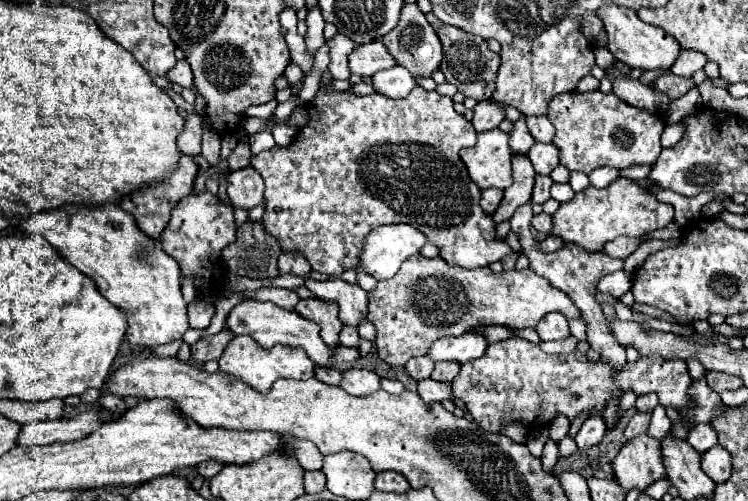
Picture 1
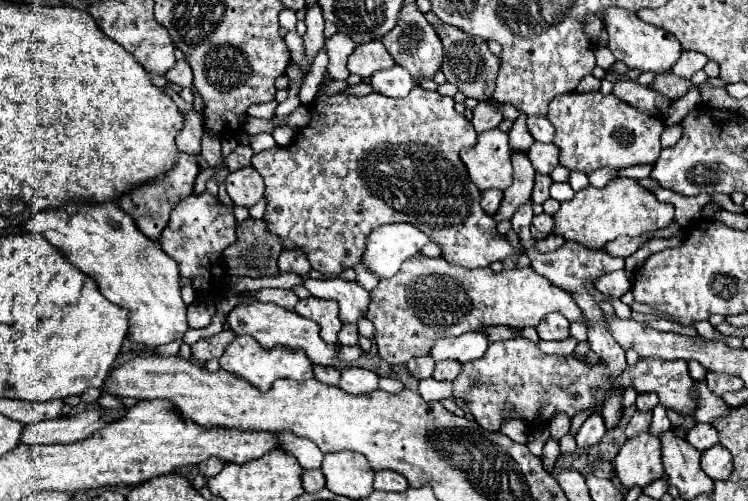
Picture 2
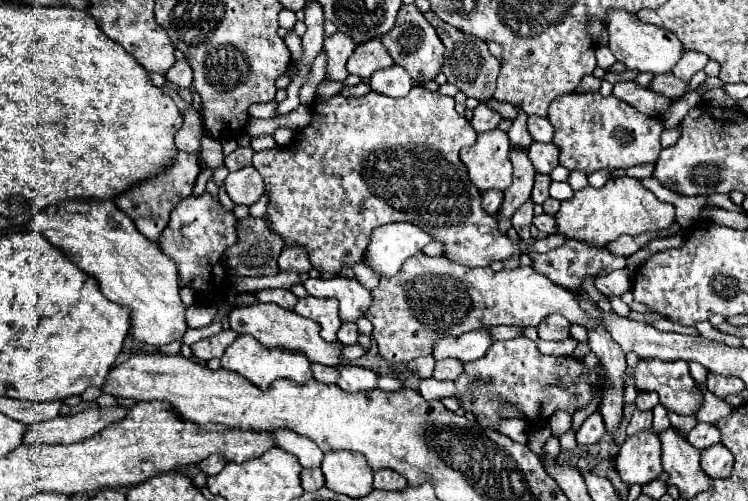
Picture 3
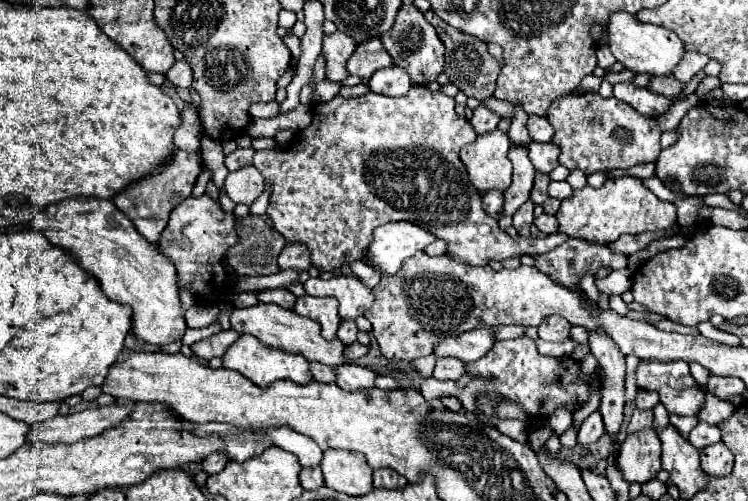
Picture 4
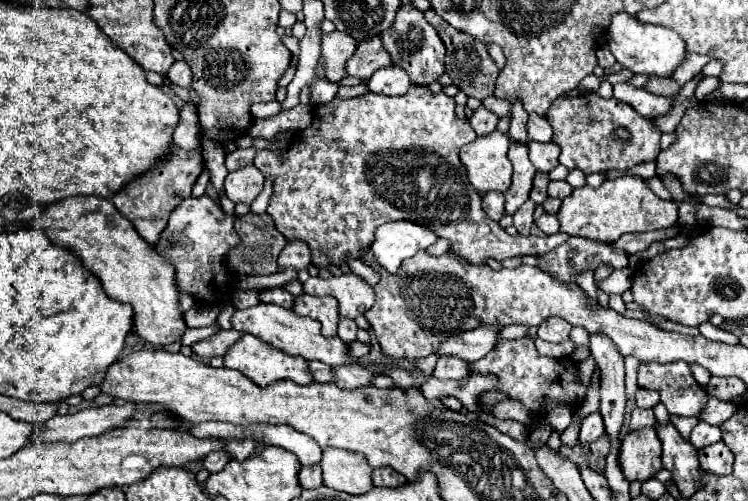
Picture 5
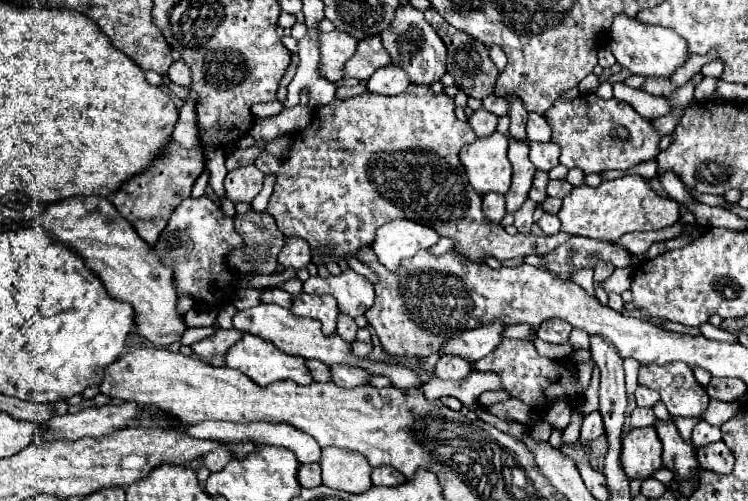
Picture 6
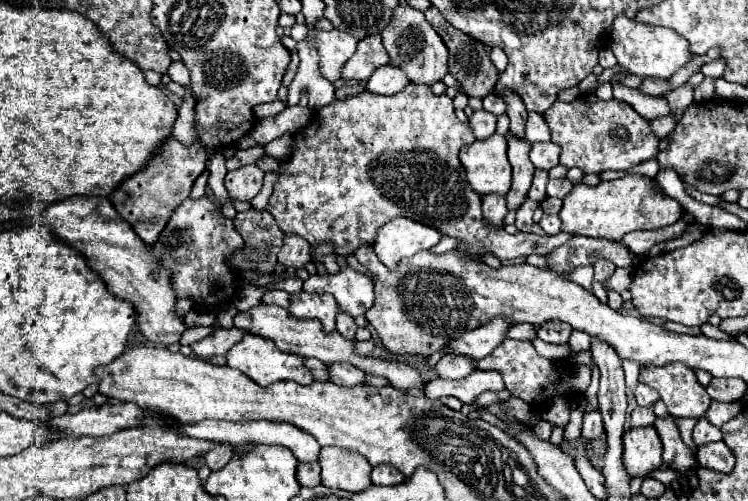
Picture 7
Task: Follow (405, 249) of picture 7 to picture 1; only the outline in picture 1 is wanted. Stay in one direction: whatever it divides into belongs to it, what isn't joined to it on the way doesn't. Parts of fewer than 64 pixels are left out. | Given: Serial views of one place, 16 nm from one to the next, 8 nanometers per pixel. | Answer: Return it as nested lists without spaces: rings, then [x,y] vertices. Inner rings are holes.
[[[408,224],[378,226],[364,238],[358,266],[376,280],[388,280],[400,270],[400,264],[412,254],[418,254],[424,244],[424,234]]]

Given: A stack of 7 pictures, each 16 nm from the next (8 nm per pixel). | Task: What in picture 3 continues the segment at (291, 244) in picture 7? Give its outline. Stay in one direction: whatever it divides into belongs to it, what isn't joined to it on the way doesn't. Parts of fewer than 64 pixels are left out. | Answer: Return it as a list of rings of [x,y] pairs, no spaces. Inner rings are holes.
[[[284,248],[278,258],[280,270],[294,270],[298,274],[304,274],[310,270],[308,256],[304,256],[304,248]]]

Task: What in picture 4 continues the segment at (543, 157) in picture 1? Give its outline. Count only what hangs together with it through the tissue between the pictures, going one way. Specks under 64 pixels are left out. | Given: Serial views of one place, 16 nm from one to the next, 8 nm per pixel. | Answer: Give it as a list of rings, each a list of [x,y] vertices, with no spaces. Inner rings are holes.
[[[532,142],[528,148],[528,156],[530,162],[534,164],[534,168],[538,172],[550,174],[556,166],[558,166],[558,146],[556,144],[540,144],[540,142]]]

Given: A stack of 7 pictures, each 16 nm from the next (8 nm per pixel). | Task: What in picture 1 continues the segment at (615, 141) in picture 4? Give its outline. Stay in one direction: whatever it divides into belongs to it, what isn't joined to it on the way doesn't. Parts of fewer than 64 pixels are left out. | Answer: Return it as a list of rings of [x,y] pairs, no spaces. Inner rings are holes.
[[[568,92],[558,94],[548,102],[548,120],[556,126],[554,146],[560,150],[560,164],[568,170],[580,170],[590,174],[600,166],[628,168],[632,164],[654,164],[660,154],[660,134],[664,120],[660,114],[652,114],[622,102],[618,96],[594,92]]]

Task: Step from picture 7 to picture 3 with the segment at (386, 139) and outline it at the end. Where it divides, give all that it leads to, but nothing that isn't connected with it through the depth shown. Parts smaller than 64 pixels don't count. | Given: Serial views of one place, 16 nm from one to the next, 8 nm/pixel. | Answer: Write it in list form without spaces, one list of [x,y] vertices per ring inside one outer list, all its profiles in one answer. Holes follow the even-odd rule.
[[[416,84],[412,88],[412,92],[408,96],[404,96],[404,98],[386,98],[382,94],[376,94],[376,92],[370,92],[370,94],[360,96],[360,98],[356,98],[356,96],[342,96],[342,94],[336,94],[332,98],[316,98],[310,104],[310,112],[312,112],[312,122],[306,128],[302,128],[286,148],[278,148],[276,146],[272,150],[256,152],[254,158],[252,158],[252,166],[262,174],[264,184],[266,184],[268,208],[266,208],[264,218],[268,220],[268,228],[272,232],[276,232],[278,236],[282,236],[284,246],[302,246],[302,248],[306,248],[308,258],[310,258],[310,264],[318,272],[324,272],[324,274],[328,272],[328,274],[336,276],[336,274],[340,274],[340,270],[344,266],[354,266],[356,262],[360,262],[362,256],[364,256],[364,248],[368,244],[368,236],[372,234],[374,228],[380,226],[380,222],[410,222],[410,224],[422,228],[436,242],[442,242],[444,244],[444,256],[448,260],[458,262],[458,264],[468,266],[468,268],[488,266],[494,260],[506,260],[506,258],[510,258],[514,254],[524,254],[528,250],[550,252],[550,250],[554,250],[554,248],[558,248],[558,246],[562,246],[566,242],[564,236],[550,234],[546,238],[532,240],[532,246],[526,246],[522,240],[518,240],[518,244],[512,244],[512,240],[506,234],[500,234],[498,222],[492,220],[492,216],[488,216],[482,210],[482,206],[480,206],[480,190],[470,182],[470,178],[466,174],[466,166],[458,158],[458,152],[460,152],[462,146],[470,146],[470,144],[476,142],[476,130],[472,128],[472,124],[464,116],[456,114],[456,110],[454,110],[454,98],[442,96],[438,92],[430,92],[430,90],[422,88],[420,84]]]

